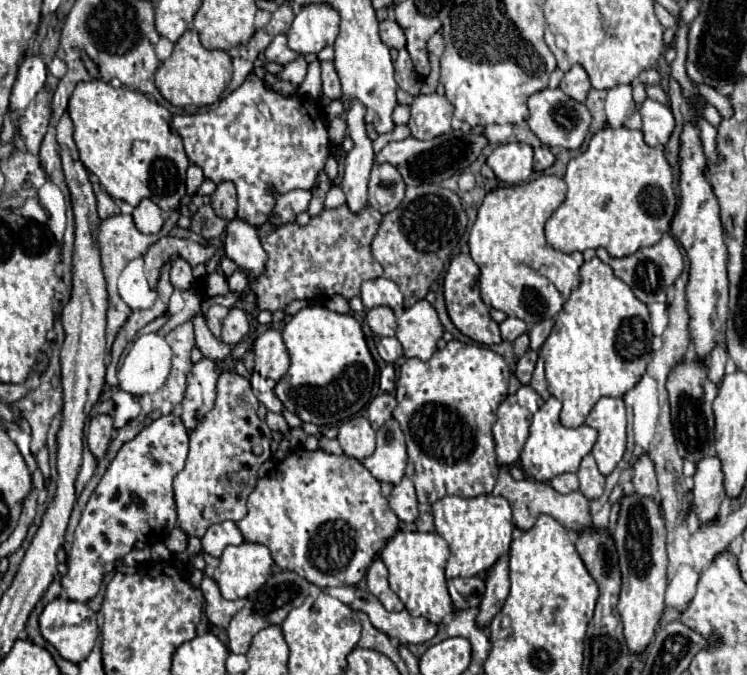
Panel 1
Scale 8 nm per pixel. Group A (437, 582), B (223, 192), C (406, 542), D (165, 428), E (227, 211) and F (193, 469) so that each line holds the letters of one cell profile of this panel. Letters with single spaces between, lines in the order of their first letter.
A C
B E
D
F

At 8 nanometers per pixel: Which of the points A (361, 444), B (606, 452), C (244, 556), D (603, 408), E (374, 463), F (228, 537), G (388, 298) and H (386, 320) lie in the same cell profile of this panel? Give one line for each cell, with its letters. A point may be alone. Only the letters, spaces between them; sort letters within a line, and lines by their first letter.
A
B D
C
E
F
G
H

